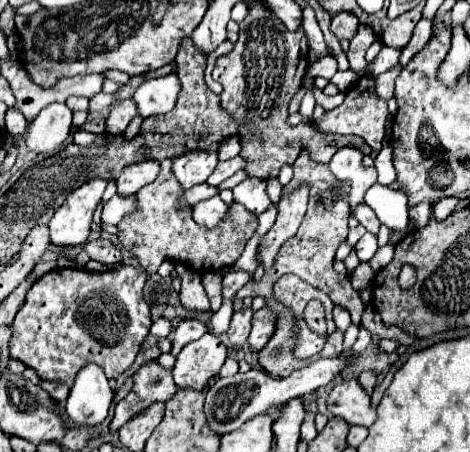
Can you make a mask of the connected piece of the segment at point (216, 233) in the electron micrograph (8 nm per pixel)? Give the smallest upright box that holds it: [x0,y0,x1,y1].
[118,159,258,275]

